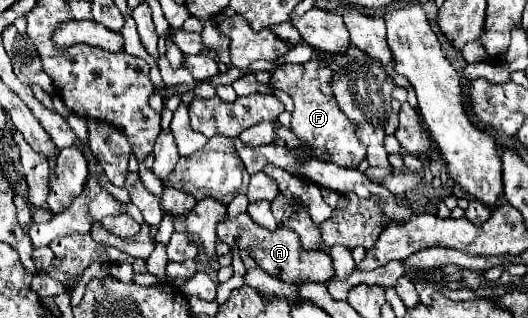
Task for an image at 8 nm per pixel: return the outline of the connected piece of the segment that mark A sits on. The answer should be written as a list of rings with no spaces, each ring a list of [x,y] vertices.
[[[247,213],[238,214],[236,218],[226,218],[226,222],[218,224],[217,236],[228,246],[238,248],[252,248],[252,258],[258,262],[260,268],[264,268],[270,276],[280,278],[284,282],[302,284],[302,282],[326,282],[330,276],[334,276],[334,260],[324,250],[304,250],[298,242],[298,234],[280,226],[276,232],[270,232],[262,226],[258,226]]]

